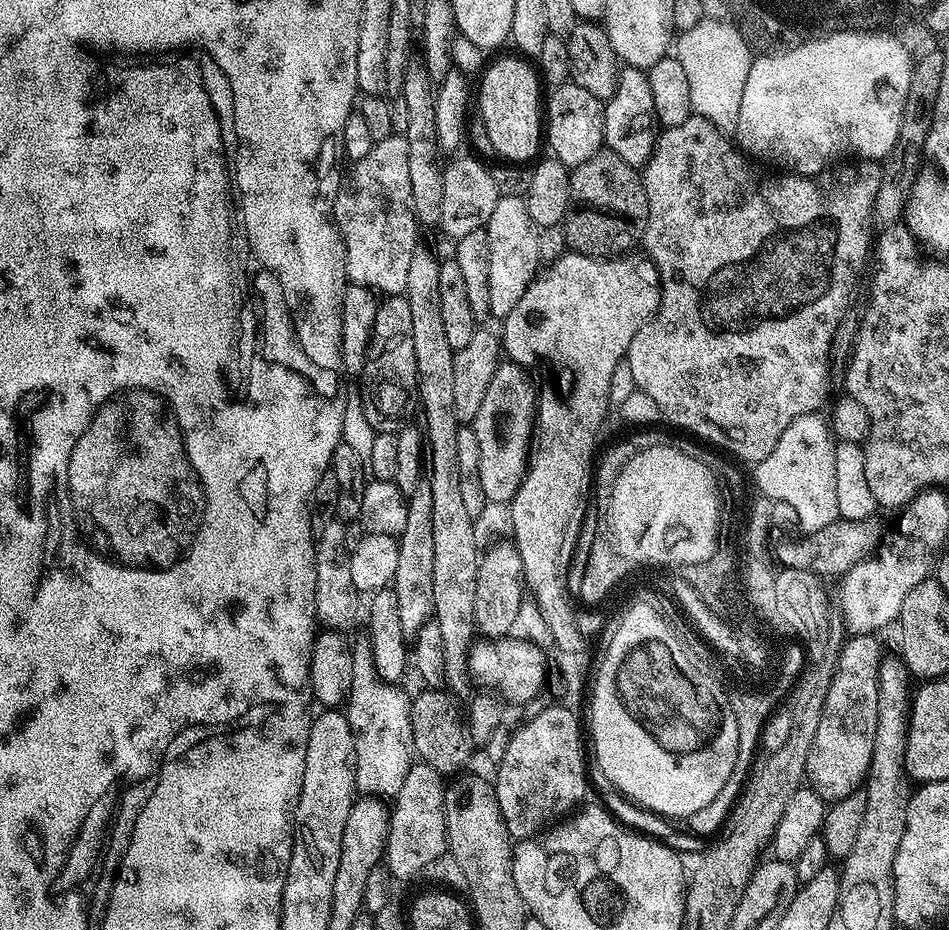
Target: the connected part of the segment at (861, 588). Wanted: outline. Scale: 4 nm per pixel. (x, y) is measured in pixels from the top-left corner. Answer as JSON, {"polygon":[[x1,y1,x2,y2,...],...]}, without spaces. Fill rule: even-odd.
{"polygon":[[873,554,855,564,845,576,839,577,840,609,838,615,845,629,853,636,876,634,887,624,895,625,900,619,902,601,906,594,918,586,918,582,929,579,930,564,920,556,880,556]]}

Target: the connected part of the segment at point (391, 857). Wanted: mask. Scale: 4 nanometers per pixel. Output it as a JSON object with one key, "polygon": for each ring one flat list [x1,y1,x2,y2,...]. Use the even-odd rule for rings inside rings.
{"polygon":[[414,762,402,782,402,790,391,801,388,817,388,847,386,867,397,881,419,877,434,862,445,855,448,847,448,827,444,813,445,777,434,766]]}

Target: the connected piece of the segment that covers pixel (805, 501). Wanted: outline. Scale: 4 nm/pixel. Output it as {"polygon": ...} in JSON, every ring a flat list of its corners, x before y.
{"polygon":[[813,414,794,418,790,426,786,426,782,438,778,438,778,446,762,458,760,464,755,465,756,484,759,495,768,495,775,500,777,505,785,506,796,515,796,520,800,523,800,532,811,534,822,530,822,526,830,526,830,522,841,519,837,503,837,483,835,482,835,448,837,441,832,435,832,429,827,419,823,420,823,415]]}

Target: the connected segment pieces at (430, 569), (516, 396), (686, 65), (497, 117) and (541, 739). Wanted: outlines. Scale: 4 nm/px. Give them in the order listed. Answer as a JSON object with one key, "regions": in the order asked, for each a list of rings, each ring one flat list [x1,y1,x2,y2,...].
{"regions":[[[427,478,420,479,407,501,406,526,398,537,398,570,394,570,390,586,398,594,398,615,402,622,402,634,405,638,414,638,422,630,422,626,433,619,434,610,434,501,430,499,430,482]],[[502,362,490,378,490,387,482,397,482,407,472,420,471,428,478,438,478,478,482,482,482,494,489,505,511,505,518,486,524,481,524,471,528,468,528,453,534,435,536,410,538,407,538,388,528,377,529,369,515,362]],[[724,18,699,20,690,30,679,33,674,44,674,55,678,62,682,62,682,70,686,70,686,78,690,82,693,113,706,118,721,130,735,129,738,110,742,110,742,90,746,90,746,78,750,74,750,66,754,59,753,49,743,40,736,25]],[[512,56,506,57,505,60,496,60,493,64,491,61,479,77,478,119,486,126,486,134,490,134,490,142,494,142,496,156,501,161,535,161,540,144,542,148,542,81,537,69,527,59]],[[546,706,539,716,519,725,508,737,502,762,494,768,500,813,506,822,508,835,516,842,529,840,565,814,571,813,588,792,580,720,573,709,559,707]]]}

